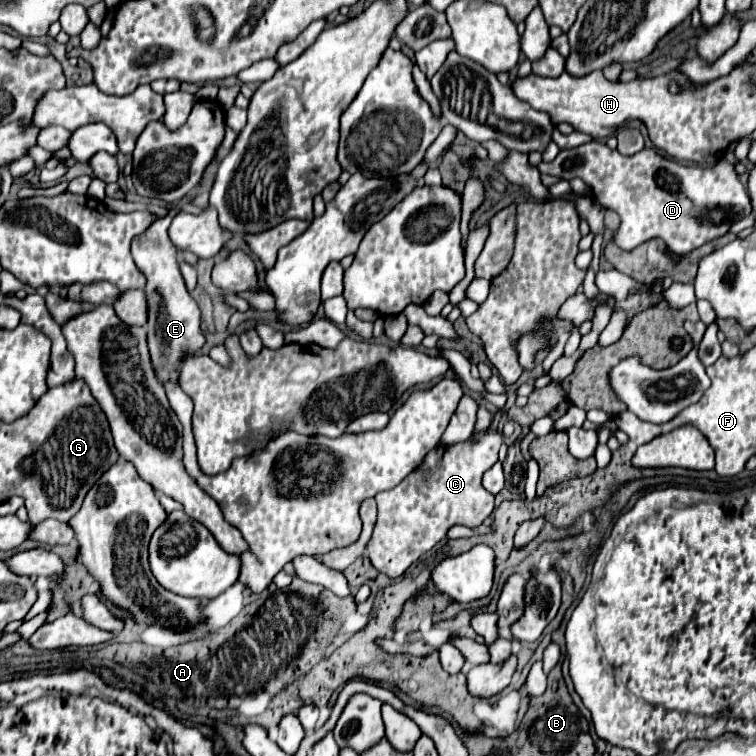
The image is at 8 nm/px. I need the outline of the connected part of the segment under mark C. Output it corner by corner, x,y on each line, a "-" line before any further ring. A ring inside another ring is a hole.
478,405
476,425
470,439
462,443
436,445
402,483
392,491
382,491
374,499
378,503
378,519
366,553
372,565
388,577
400,577
412,563
428,553
454,525
478,527
494,509
494,495
480,487
480,479
492,463
498,461
498,449
503,444
500,431
488,433
494,415

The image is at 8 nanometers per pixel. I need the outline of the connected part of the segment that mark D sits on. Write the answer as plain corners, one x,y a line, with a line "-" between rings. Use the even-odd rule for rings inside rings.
590,141
586,145
564,149
550,163
538,165
540,173
570,181
580,177
590,185
594,199
614,209
620,225
614,233
614,243
620,249
634,249
652,237
662,237
676,253
690,253
700,245
728,233
730,225
750,213
750,201
742,191
740,179
726,157
718,159
712,167
684,167
666,161
654,149
642,149
634,155
610,151
604,141

